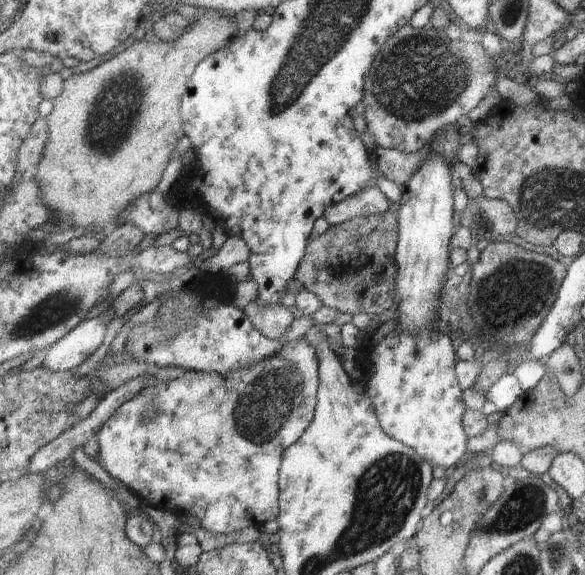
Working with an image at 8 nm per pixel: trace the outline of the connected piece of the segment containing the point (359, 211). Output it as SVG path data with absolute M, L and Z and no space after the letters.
M371 187L360 191L358 195L350 197L331 207L326 212L326 219L332 226L338 226L340 223L352 221L359 217L368 217L373 215L384 215L390 212L392 201L386 197L386 193L380 187Z

